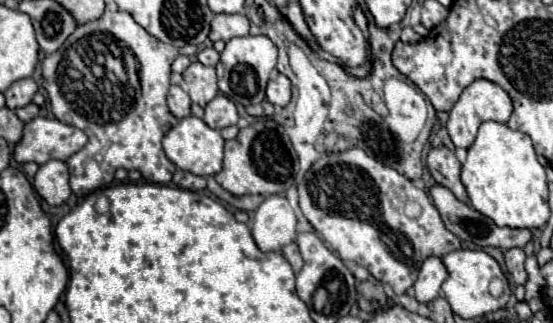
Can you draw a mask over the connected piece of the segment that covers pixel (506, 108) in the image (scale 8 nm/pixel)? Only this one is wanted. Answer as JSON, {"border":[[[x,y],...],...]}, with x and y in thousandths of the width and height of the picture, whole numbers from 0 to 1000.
{"border":[[[861,245],[854,263],[846,263],[828,319],[821,325],[821,337],[814,344],[814,368],[810,368],[810,418],[817,430],[817,443],[825,455],[835,455],[835,461],[846,461],[857,430],[861,430],[861,406],[864,393],[875,381],[875,375],[897,375],[897,381],[915,381],[926,356],[929,331],[926,331],[926,307],[919,300],[919,288],[901,269],[897,257],[890,251],[879,251],[879,245]]]}

